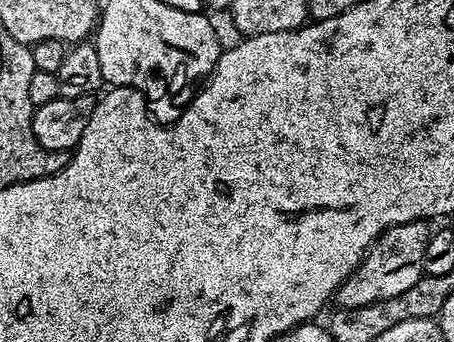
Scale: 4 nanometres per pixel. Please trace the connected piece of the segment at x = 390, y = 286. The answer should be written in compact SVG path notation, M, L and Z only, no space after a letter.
M425 220L388 226L386 230L382 230L381 235L373 241L373 245L363 256L363 260L337 289L336 305L342 310L363 308L372 302L399 296L399 292L407 292L407 288L411 288L411 284L418 282L425 274L423 252L427 249L430 233L430 223Z

